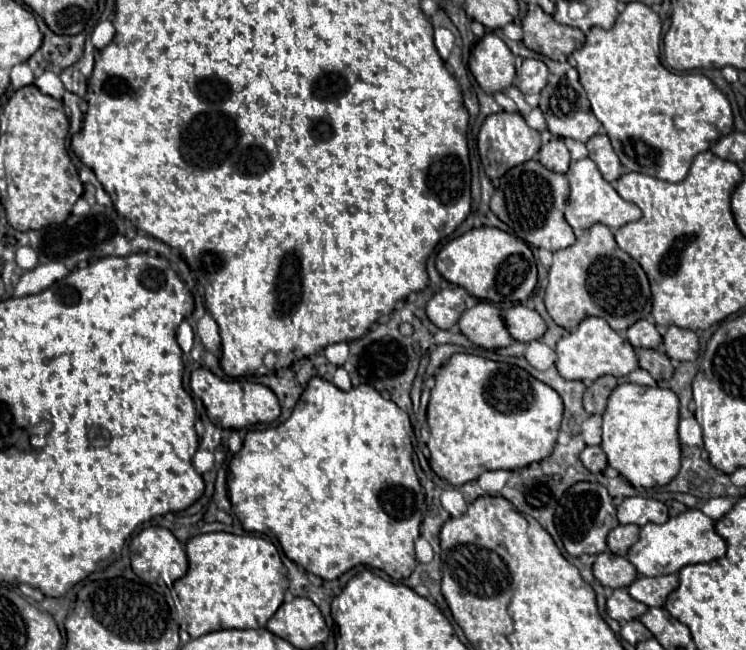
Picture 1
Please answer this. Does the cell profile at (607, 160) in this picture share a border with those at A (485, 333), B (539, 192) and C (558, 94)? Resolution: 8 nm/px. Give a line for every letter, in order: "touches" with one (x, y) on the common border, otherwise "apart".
A: apart
B: apart
C: touches (592, 136)

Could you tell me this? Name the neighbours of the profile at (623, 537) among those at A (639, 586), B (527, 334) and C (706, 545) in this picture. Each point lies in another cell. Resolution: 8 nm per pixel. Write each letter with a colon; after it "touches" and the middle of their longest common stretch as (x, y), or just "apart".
A: apart
B: apart
C: touches (634, 542)

